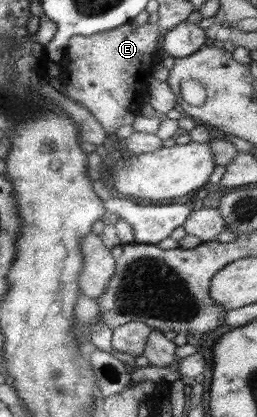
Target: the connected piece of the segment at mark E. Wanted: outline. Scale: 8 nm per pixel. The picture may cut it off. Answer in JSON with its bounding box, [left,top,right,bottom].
[61,22,158,134]

